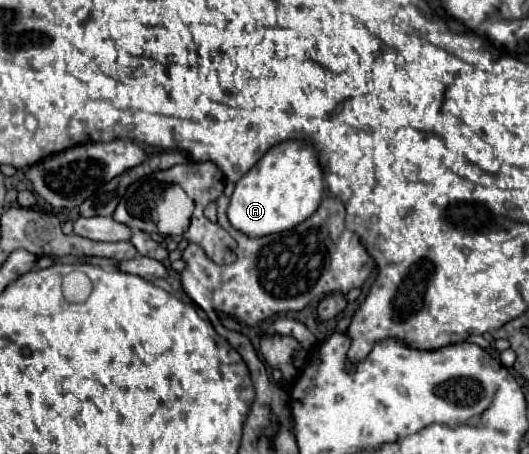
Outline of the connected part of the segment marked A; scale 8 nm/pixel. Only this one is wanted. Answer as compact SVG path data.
M296 140L280 142L272 146L262 156L262 160L236 182L226 212L228 222L238 232L252 238L292 230L308 216L312 216L312 212L316 212L322 200L322 186L322 170L318 166L318 158L312 144Z

